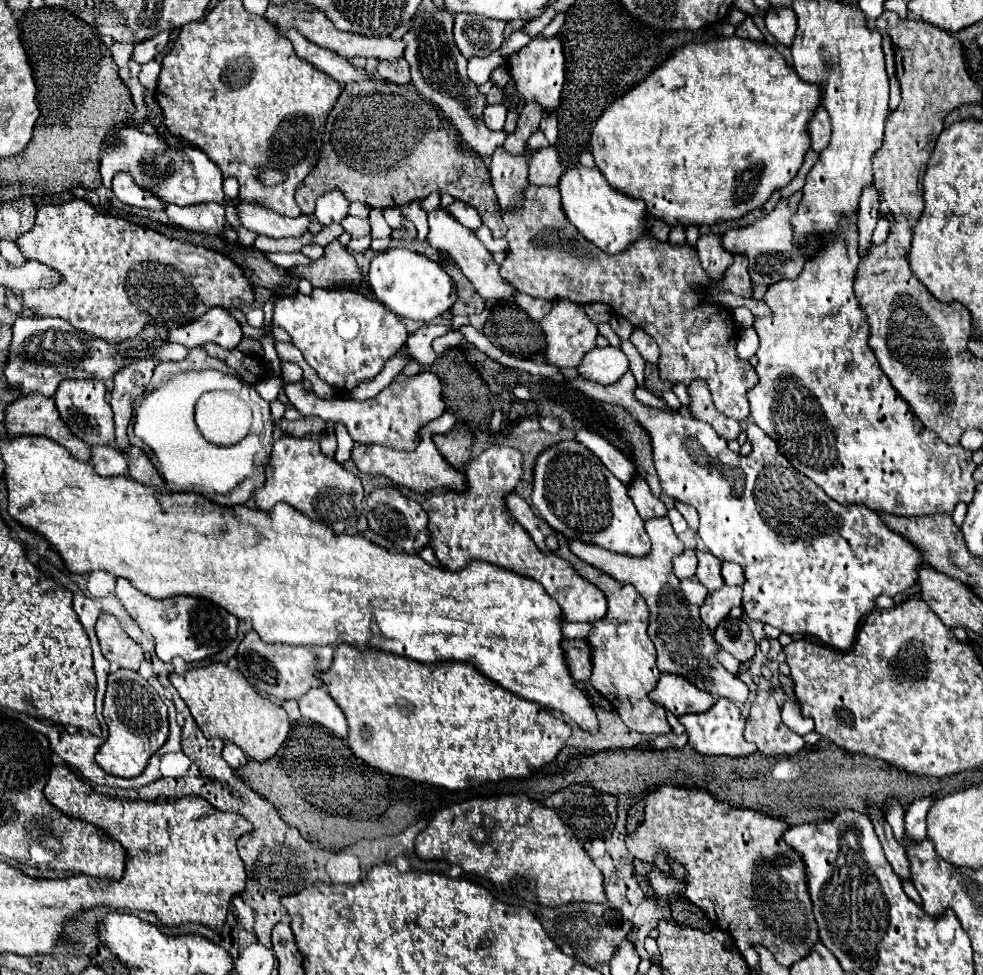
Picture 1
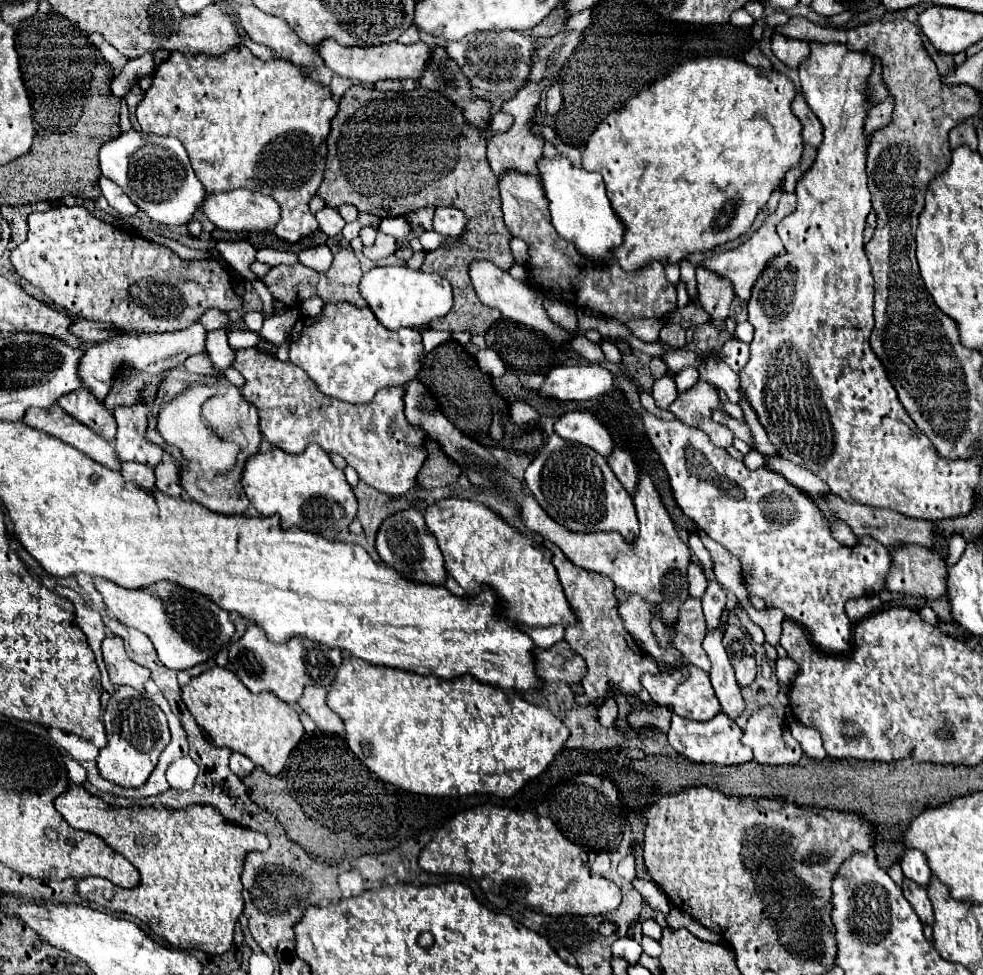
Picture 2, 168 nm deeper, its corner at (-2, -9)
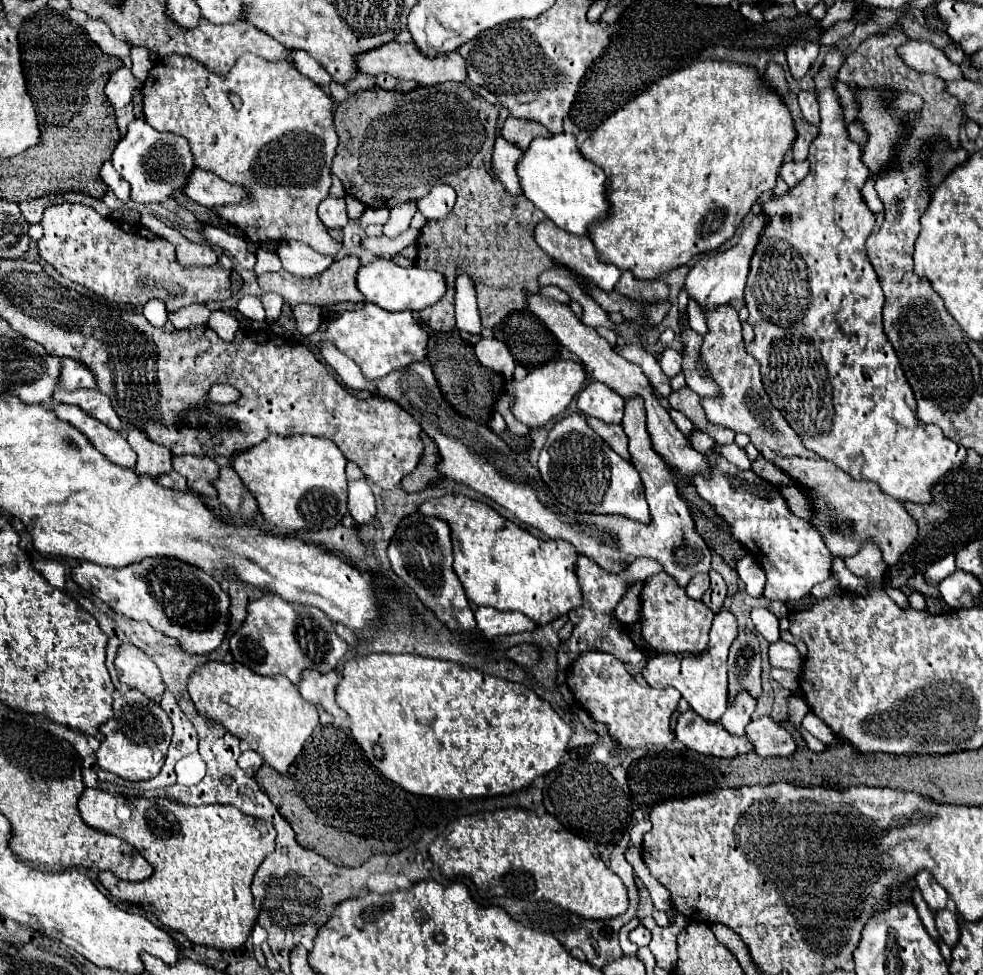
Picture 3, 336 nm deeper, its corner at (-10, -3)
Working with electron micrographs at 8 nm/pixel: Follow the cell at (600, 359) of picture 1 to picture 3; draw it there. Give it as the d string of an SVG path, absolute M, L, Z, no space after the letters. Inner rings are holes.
M553 360L549 364L533 368L527 378L507 382L507 392L515 398L513 414L517 420L527 424L529 428L539 428L553 416L559 416L569 406L571 398L575 398L587 380L587 370L581 362L573 360Z

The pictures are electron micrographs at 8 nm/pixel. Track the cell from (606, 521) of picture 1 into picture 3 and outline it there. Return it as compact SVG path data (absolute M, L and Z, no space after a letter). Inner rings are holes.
M581 414L567 416L553 426L539 454L537 468L553 496L575 512L621 514L637 522L649 522L649 506L637 470L605 444Z

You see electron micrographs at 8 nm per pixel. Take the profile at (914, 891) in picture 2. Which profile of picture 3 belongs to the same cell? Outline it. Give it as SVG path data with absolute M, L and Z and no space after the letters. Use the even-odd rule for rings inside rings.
M939 910L939 914L935 914L935 926L937 926L941 938L953 948L957 944L957 938L959 938L957 914L951 910Z

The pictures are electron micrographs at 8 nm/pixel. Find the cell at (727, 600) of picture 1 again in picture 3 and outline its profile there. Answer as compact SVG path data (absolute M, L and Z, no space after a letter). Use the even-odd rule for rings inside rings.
M739 690L739 694L727 702L727 712L721 716L719 722L731 734L745 734L745 726L751 722L755 704L757 700L751 698L747 690Z

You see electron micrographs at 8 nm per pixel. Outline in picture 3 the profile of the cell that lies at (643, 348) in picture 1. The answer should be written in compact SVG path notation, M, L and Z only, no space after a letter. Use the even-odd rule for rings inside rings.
M667 348L667 350L663 352L659 364L661 364L663 372L665 372L669 378L673 378L675 374L681 372L681 354L675 352L673 348Z

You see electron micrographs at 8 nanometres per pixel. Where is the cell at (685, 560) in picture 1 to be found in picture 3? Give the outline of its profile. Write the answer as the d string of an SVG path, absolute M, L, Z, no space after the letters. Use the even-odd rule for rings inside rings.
M697 574L685 588L691 598L701 598L709 588L709 574Z

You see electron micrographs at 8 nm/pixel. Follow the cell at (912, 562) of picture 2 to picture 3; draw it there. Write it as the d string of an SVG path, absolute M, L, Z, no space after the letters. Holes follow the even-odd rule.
M731 304L717 306L705 314L709 332L703 336L701 344L701 358L711 370L711 378L721 386L723 398L701 398L705 414L711 422L723 424L733 432L743 432L751 438L753 446L765 456L769 462L785 470L793 480L803 484L815 500L815 512L811 522L823 534L827 548L839 556L847 558L853 556L861 542L873 540L883 550L883 560L887 566L895 566L901 562L903 554L911 548L913 540L917 538L915 520L907 514L905 506L883 494L875 482L859 482L839 470L835 464L823 460L815 452L803 448L799 436L791 430L779 410L769 402L769 396L763 390L761 376L759 376L759 362L747 354L745 342L741 336L741 320L737 310Z

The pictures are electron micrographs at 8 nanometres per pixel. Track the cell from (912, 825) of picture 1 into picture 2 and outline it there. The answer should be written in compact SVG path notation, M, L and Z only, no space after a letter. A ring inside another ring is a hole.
M905 850L903 862L901 862L903 874L913 880L915 884L927 888L931 882L931 870L927 868L927 860L923 858L923 854L919 850Z

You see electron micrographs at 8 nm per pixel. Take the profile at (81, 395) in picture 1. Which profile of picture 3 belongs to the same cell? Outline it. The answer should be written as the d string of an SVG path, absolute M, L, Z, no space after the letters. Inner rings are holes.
M59 388L53 398L55 398L55 402L77 404L89 416L97 418L99 422L107 424L113 430L121 430L123 428L119 416L115 414L113 406L111 406L111 400L99 390L63 390L63 388Z

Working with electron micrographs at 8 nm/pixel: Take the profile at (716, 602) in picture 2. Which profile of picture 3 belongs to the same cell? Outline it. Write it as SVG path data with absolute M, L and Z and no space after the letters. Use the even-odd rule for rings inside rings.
M721 608L713 618L713 626L709 632L709 646L705 652L655 654L651 662L645 664L641 674L653 688L667 688L667 686L677 688L699 716L711 722L719 722L727 704L727 650L735 638L737 638L737 618L733 616L731 610Z

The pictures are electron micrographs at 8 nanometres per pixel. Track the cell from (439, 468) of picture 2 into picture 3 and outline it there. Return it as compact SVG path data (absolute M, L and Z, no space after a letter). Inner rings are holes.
M425 432L421 434L421 440L425 444L425 454L423 454L419 466L415 468L415 472L401 480L401 486L407 492L421 492L427 486L431 486L431 484L441 480L439 474L435 474L435 462L439 462L439 450L437 450L435 442Z

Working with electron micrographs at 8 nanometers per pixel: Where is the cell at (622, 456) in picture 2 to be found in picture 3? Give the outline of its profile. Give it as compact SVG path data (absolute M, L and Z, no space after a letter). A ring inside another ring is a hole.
M587 418L587 424L621 456L621 458L627 458L629 460L629 452L627 452L627 446L629 446L629 440L623 432L623 428L619 424L603 424L595 418Z

